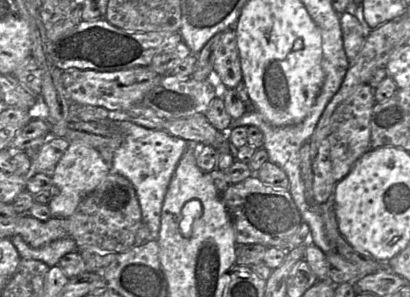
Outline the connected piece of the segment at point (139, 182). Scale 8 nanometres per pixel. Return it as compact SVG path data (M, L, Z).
M129 121L113 122L121 128L124 140L113 153L110 172L124 176L132 183L140 204L142 222L148 226L151 239L157 240L168 186L182 155L192 147L192 143L165 130L148 129Z

